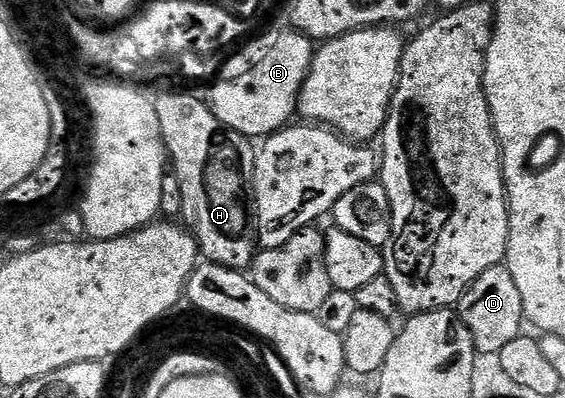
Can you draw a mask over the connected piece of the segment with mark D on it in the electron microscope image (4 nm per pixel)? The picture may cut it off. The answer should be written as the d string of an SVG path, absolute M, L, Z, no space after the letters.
M504 263L490 267L490 271L482 271L482 275L474 279L472 286L459 299L458 312L474 339L477 354L480 355L499 355L506 343L521 336L523 329L520 328L525 328L526 325L522 294L514 283L514 275L510 275L508 266Z

